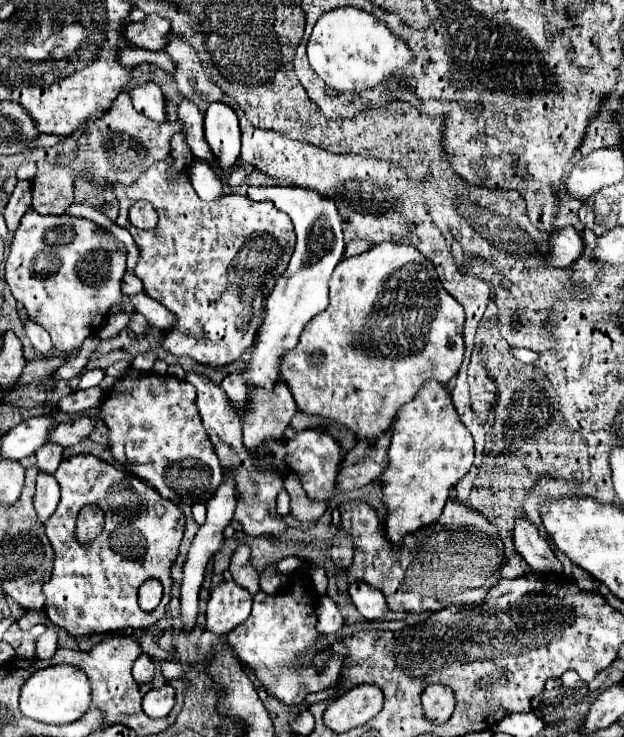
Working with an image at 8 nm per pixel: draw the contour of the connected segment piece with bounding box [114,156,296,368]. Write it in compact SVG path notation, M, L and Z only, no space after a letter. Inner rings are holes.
M168 156L160 164L148 168L148 172L142 172L132 186L114 186L120 206L116 224L126 228L140 248L134 274L144 282L146 294L176 316L176 324L160 334L162 348L174 356L190 356L214 368L226 366L238 360L254 344L256 324L260 324L264 316L264 300L268 298L276 276L280 276L280 272L284 272L288 266L296 236L288 216L276 210L276 206L270 202L254 202L248 196L222 196L216 202L198 200L198 194L194 192L186 174L180 174L174 182L168 182L166 174L170 166L172 158ZM140 200L150 202L158 212L158 224L152 230L140 230L130 224L128 210Z

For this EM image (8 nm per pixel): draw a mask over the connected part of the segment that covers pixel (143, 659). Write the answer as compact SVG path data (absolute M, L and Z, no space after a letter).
M142 654L135 661L132 675L136 682L148 682L148 680L152 680L152 658L149 656Z

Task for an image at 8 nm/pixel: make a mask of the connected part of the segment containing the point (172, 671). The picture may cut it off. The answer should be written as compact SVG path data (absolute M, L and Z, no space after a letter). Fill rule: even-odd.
M162 660L162 672L168 678L182 678L182 674L188 672L190 668L194 668L194 666L182 664L182 662L166 662L166 660Z

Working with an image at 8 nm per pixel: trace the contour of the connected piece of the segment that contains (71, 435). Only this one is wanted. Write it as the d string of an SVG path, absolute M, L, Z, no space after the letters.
M74 416L70 422L58 424L54 430L48 432L48 442L58 444L62 448L78 444L82 438L88 438L88 434L94 430L94 420L88 416Z

